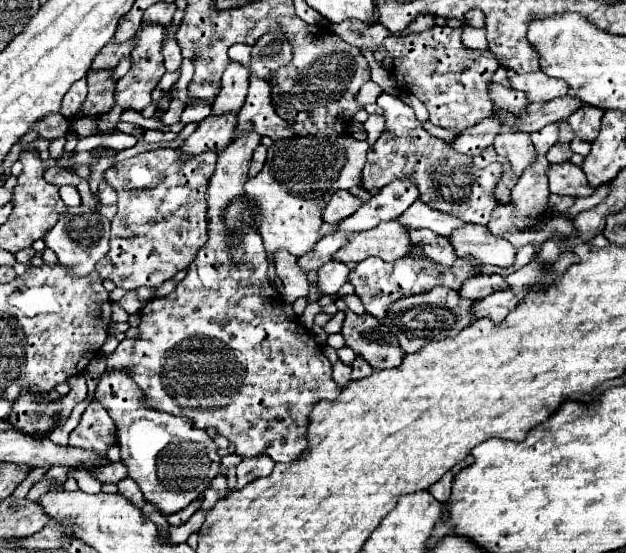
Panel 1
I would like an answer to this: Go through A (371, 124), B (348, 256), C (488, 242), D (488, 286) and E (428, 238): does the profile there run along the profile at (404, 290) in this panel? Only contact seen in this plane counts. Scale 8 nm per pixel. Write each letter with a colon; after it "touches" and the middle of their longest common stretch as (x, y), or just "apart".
A: apart
B: touches (383, 259)
C: touches (471, 257)
D: touches (467, 279)
E: touches (439, 262)

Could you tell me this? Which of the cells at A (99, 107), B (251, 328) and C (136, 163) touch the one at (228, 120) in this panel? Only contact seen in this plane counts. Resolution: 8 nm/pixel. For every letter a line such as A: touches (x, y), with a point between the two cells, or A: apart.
A: apart
B: touches (225, 146)
C: touches (195, 153)

